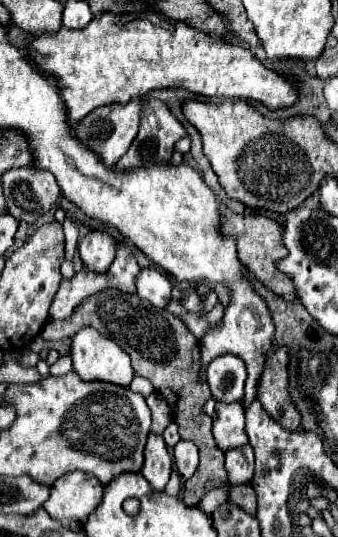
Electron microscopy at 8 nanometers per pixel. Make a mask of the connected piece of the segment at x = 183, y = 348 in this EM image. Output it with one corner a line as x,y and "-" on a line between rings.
109,288
109,290
103,290
95,296
91,296
91,300
87,300
87,304
81,304
73,312
73,316
69,316
67,320
49,318
45,322
45,326
41,328
39,336
43,340
61,340
67,336
75,336
85,326
97,328
103,336
107,336
109,340
119,344
131,356
135,374
147,378
155,386
155,390
167,400
167,404
171,408
171,418
177,422
179,434
183,440
195,442
205,452
209,452
209,448
213,448
213,466
199,466
195,470
195,476
189,482
185,482
183,502
187,506
195,506
205,492
209,492
221,484
227,484
229,478
227,478
227,470
223,466
223,452
219,450
219,446
213,440
211,416
207,416
203,412
205,402
211,398
209,384
197,382
199,372
201,372
199,342
197,342
197,338
193,338
193,334
189,332
185,322
179,316
169,314
167,310
155,308
147,300
141,300
137,294
125,294
115,288

